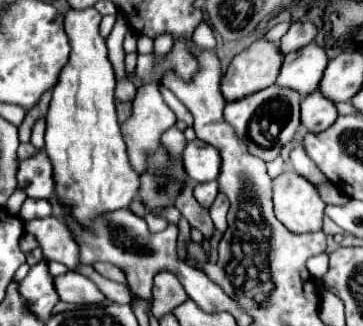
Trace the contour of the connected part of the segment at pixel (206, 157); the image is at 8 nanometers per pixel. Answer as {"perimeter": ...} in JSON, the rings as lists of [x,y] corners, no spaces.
{"perimeter":[[[195,138],[193,142],[187,142],[183,150],[183,164],[185,164],[187,176],[193,182],[209,182],[209,180],[217,180],[219,176],[221,156],[217,148]]]}

